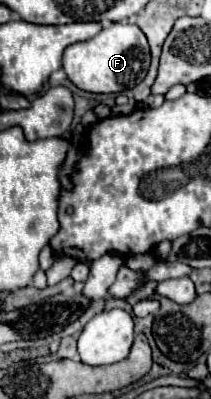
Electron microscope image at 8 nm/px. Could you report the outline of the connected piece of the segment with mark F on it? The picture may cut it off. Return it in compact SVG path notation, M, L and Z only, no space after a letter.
M114 22L86 42L76 42L64 50L64 70L70 82L94 94L120 94L138 86L150 66L150 46L136 24Z

